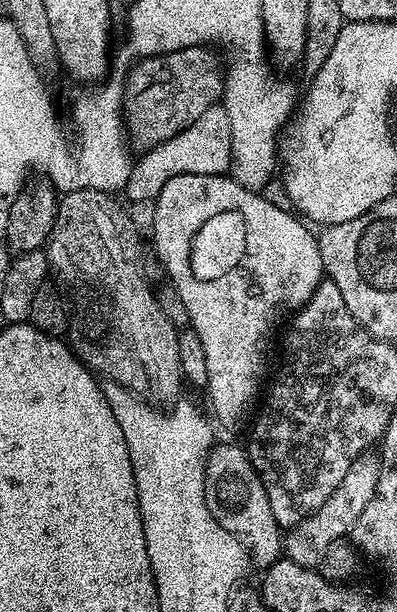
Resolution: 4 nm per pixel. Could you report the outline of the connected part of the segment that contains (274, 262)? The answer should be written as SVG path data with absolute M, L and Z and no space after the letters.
M180 174L165 183L161 193L156 196L154 201L156 213L152 216L152 244L156 247L156 256L160 259L161 266L168 271L167 279L177 288L178 294L182 296L182 300L186 304L187 313L190 314L191 331L196 332L198 338L202 338L202 350L206 350L206 374L208 375L206 393L208 392L208 400L212 403L213 413L211 412L211 415L214 420L214 415L216 415L217 421L215 420L215 423L217 425L220 423L224 428L234 427L243 418L244 411L251 406L252 399L256 395L256 399L261 395L260 379L264 376L264 355L268 352L268 339L271 338L276 323L284 315L287 317L301 308L312 297L321 280L325 279L317 233L315 231L312 233L313 229L299 215L293 214L287 207L284 209L279 208L276 204L271 204L266 197L267 195L251 192L238 186L238 182L228 174L220 176Z

